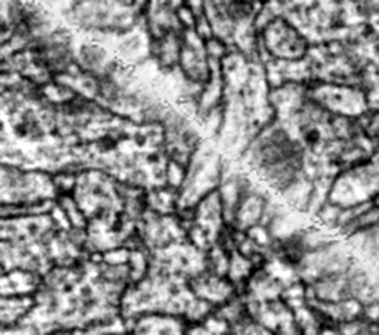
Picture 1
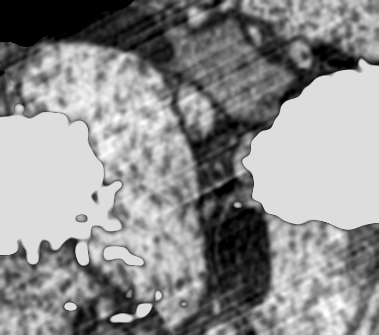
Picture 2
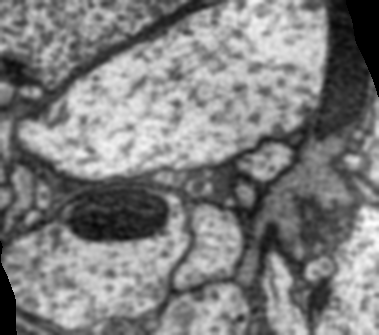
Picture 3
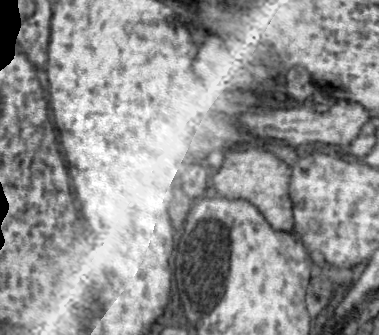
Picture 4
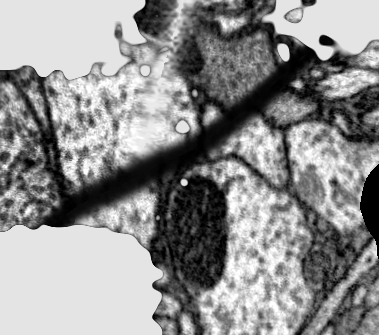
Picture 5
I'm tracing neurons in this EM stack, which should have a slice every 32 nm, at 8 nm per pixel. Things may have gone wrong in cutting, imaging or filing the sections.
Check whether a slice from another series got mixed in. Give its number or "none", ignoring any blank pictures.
1

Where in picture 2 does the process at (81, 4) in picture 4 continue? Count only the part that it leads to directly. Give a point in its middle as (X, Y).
(103, 132)

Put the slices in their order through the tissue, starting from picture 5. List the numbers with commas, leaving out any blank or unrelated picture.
5, 2, 3, 4

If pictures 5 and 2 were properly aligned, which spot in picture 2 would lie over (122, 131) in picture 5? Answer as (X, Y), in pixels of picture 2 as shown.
(99, 145)

